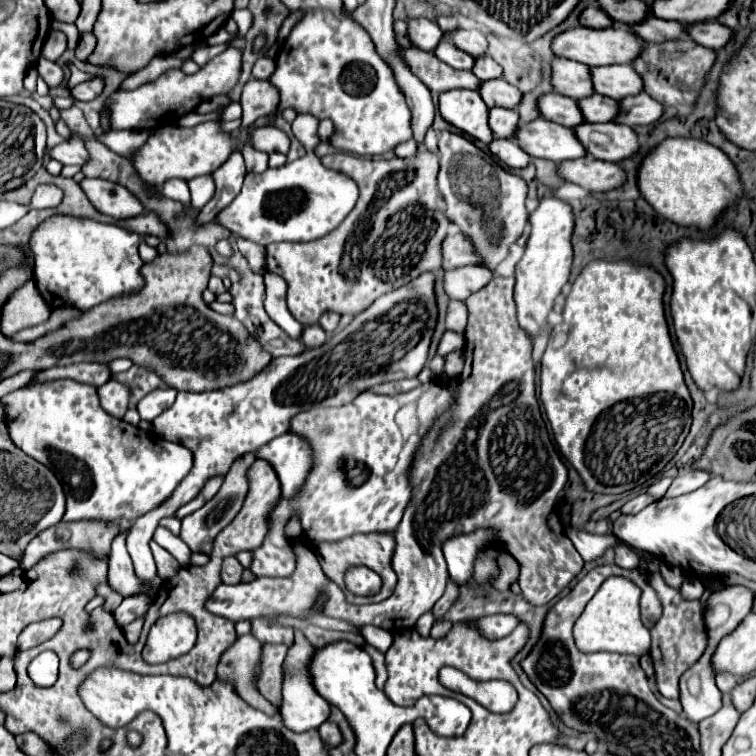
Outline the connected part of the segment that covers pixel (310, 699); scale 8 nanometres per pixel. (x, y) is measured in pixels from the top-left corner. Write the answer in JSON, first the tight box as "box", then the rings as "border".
{"box":[280,631,330,733],"border":[[[296,631],[296,643],[288,649],[286,661],[284,661],[284,683],[282,683],[282,705],[280,705],[280,715],[282,723],[294,731],[294,733],[304,733],[310,729],[318,729],[330,715],[330,705],[316,695],[312,683],[308,681],[308,663],[314,655],[314,647],[308,643],[308,639],[302,635],[302,631]]]}

